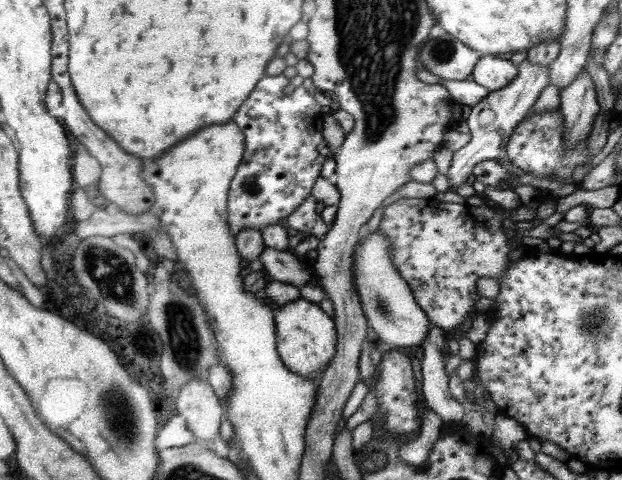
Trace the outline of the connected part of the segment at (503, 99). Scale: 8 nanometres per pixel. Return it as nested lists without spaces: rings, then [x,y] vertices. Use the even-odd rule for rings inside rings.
[[[526,59],[517,67],[517,77],[509,85],[503,89],[489,92],[479,103],[470,107],[471,112],[466,121],[469,126],[468,133],[471,133],[471,140],[452,155],[450,168],[445,173],[451,182],[449,191],[454,191],[453,187],[467,182],[467,178],[474,173],[474,167],[479,162],[495,159],[506,161],[506,163],[510,162],[506,156],[506,143],[508,143],[513,130],[519,126],[519,122],[532,111],[539,94],[548,85],[550,74],[550,63],[538,65],[538,63],[530,63]],[[485,109],[493,111],[493,115],[495,115],[495,119],[489,125],[485,125]]]

